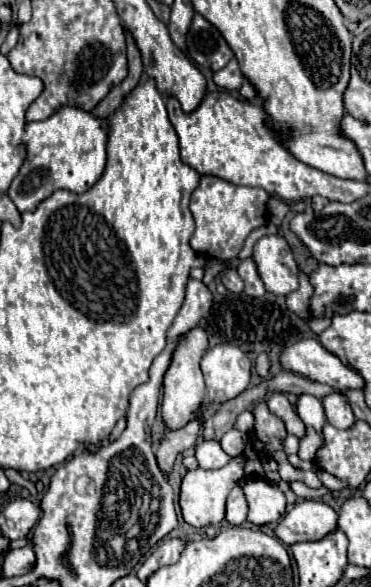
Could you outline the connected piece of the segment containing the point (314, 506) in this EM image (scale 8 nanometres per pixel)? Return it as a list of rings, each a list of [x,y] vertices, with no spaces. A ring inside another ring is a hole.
[[[298,500],[276,526],[276,536],[284,544],[320,540],[336,528],[338,514],[320,500]]]

